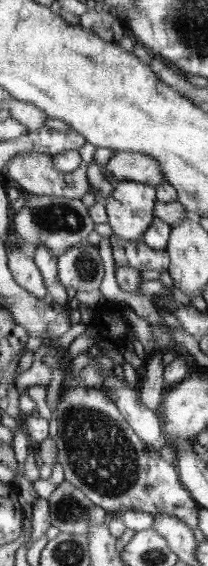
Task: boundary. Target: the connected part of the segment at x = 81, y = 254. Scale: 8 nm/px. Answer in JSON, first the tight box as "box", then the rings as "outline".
{"box":[57,239,105,292],"outline":[[[87,239],[71,246],[57,258],[57,272],[66,289],[92,292],[100,288],[105,272],[98,246]]]}

